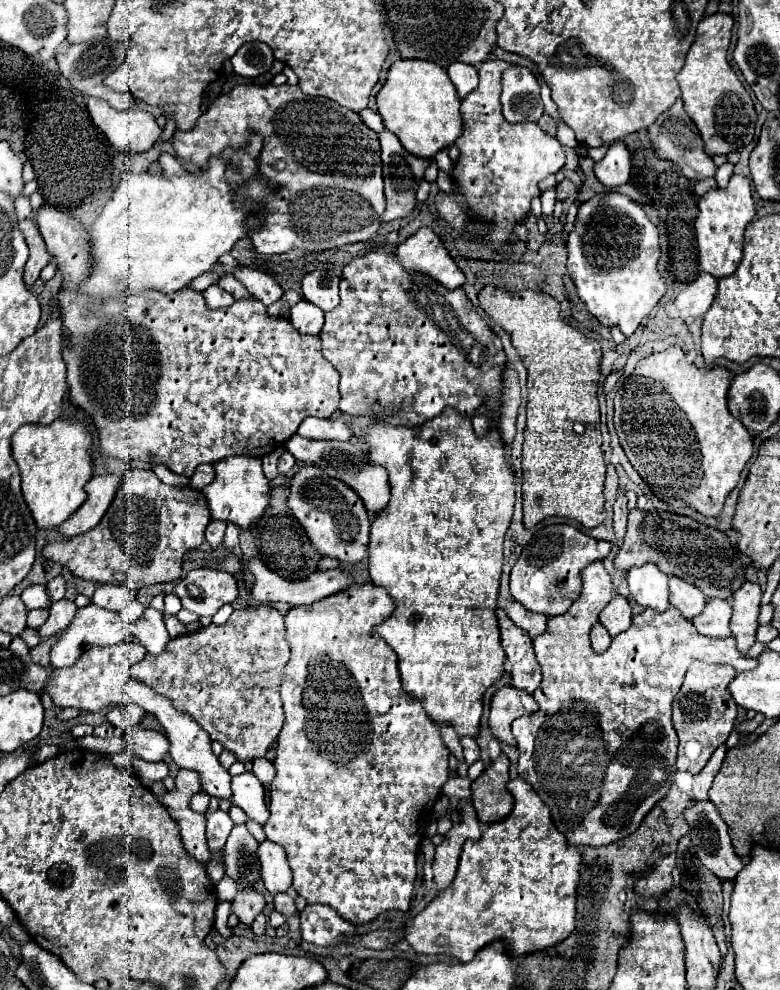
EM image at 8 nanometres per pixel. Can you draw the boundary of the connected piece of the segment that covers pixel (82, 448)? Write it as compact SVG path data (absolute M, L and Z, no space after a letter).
M54 420L48 426L22 426L12 436L12 458L20 468L22 496L40 530L56 528L86 500L84 484L92 478L92 436L84 422Z

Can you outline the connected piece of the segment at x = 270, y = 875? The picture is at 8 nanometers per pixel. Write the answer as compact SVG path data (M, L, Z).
M274 842L260 844L260 864L262 864L262 880L266 890L276 896L286 892L292 886L292 870L286 862L286 852Z

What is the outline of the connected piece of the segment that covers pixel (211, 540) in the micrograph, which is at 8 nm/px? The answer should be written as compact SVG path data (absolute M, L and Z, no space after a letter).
M212 520L206 528L206 542L212 546L212 548L218 548L222 544L222 538L224 538L224 530L226 530L226 524L224 522L218 522L218 520Z

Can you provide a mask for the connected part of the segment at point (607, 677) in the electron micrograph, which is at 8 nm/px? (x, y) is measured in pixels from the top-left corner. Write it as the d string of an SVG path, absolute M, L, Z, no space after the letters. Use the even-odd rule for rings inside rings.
M600 560L592 562L584 572L582 572L582 594L580 598L572 604L572 608L562 614L562 616L552 616L548 618L548 634L542 634L538 638L534 638L534 652L536 652L536 660L538 664L542 666L542 682L540 686L536 688L534 692L534 700L538 702L540 710L532 716L522 716L518 720L514 720L512 724L512 732L518 740L518 750L520 750L520 760L518 760L518 774L520 778L528 780L532 784L532 788L538 792L538 796L546 802L546 806L550 808L552 812L552 820L554 824L558 826L560 832L564 832L564 836L568 838L568 844L570 846L606 846L606 844L612 844L616 840L622 840L626 838L628 834L632 834L640 822L644 820L644 816L654 808L656 802L660 802L666 792L670 790L672 782L674 782L674 774L676 774L676 750L678 750L678 736L676 736L676 730L672 726L672 700L674 696L678 694L682 682L684 682L684 676L686 676L686 670L690 668L692 662L708 662L708 664L730 664L734 666L738 672L746 672L746 670L752 670L756 666L756 658L748 658L748 656L742 656L736 648L736 640L730 636L730 638L724 638L724 640L714 640L714 638L704 638L696 632L694 624L684 620L680 616L680 612L676 612L676 608L668 608L666 612L656 612L652 608L644 610L642 614L634 616L632 618L632 626L618 634L610 648L604 652L604 654L596 654L592 648L590 648L590 630L592 626L598 622L598 614L602 612L602 608L612 600L614 596L614 586L612 586L612 580L610 580L610 574L606 572L606 568L602 566Z

